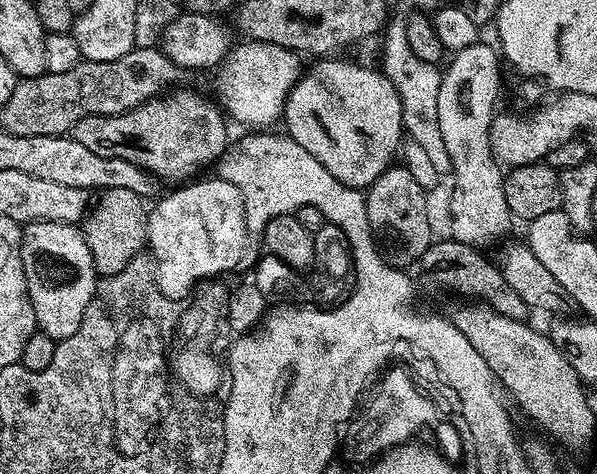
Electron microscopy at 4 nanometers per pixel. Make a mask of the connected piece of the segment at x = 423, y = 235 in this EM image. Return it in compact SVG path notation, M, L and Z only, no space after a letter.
M404 166L386 168L365 192L365 207L371 239L380 256L387 263L402 270L410 269L410 264L422 261L433 241L429 232L428 215L425 214L426 191Z

